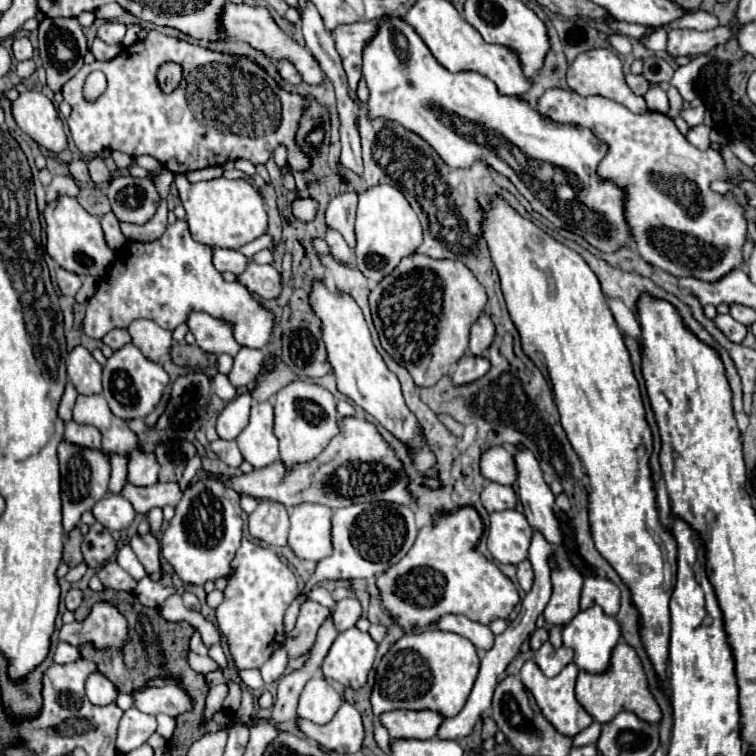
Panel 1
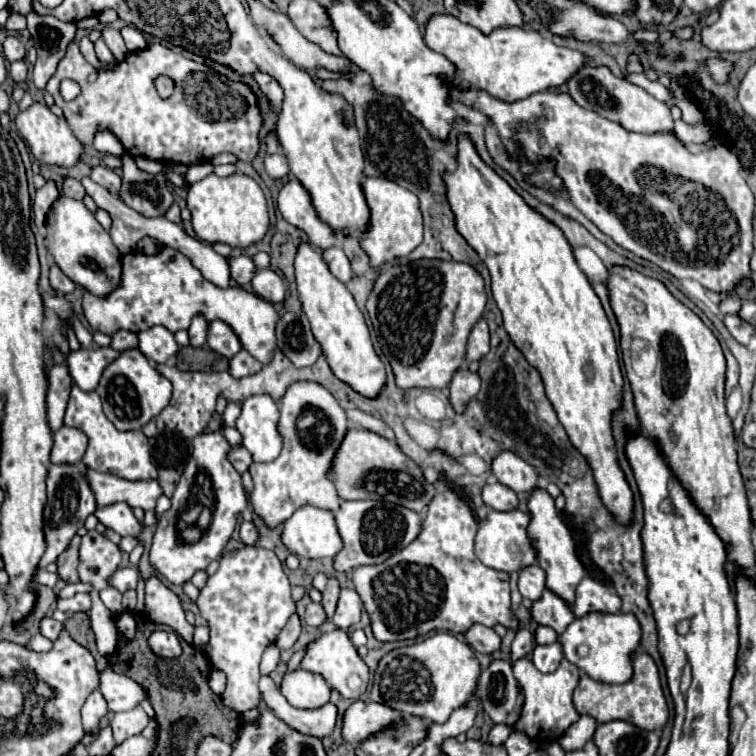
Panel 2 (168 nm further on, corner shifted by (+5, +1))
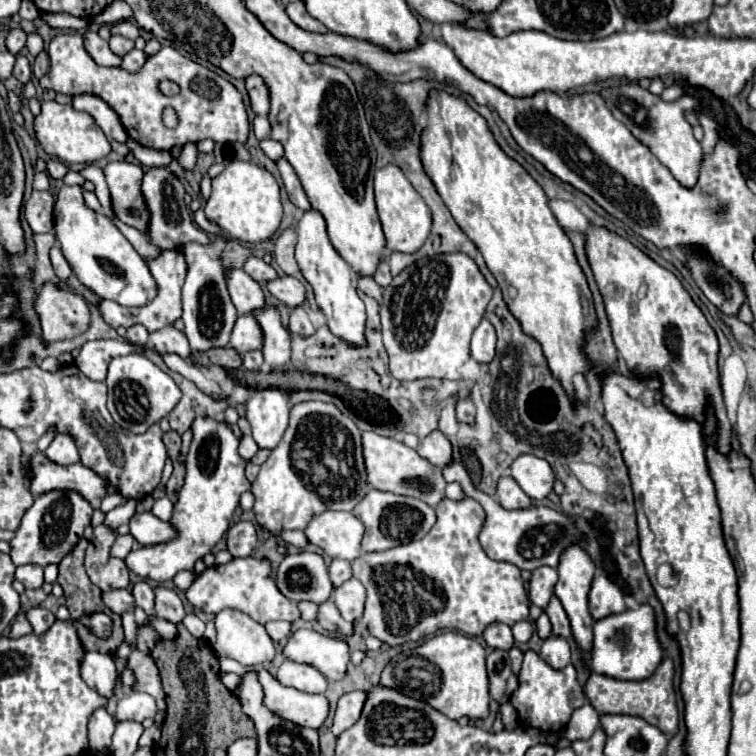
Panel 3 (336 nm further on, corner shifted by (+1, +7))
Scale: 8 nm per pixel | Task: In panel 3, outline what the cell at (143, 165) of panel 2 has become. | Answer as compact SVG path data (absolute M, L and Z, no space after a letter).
M110 162L104 168L104 176L110 188L112 206L116 216L128 224L138 228L140 232L146 232L148 226L148 208L144 206L144 198L140 194L140 182L142 182L142 168L132 162Z

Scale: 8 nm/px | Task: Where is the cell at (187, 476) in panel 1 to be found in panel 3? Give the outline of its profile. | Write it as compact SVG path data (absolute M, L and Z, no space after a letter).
M166 496L158 498L156 504L154 504L154 508L152 508L152 514L154 514L156 518L160 518L160 520L166 522L166 520L172 516L172 502L170 502Z

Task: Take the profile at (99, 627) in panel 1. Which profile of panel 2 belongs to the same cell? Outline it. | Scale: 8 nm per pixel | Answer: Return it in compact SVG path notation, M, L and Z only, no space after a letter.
M42 618L40 620L40 634L42 636L46 636L50 640L56 640L60 630L62 630L62 622L56 622L54 618Z

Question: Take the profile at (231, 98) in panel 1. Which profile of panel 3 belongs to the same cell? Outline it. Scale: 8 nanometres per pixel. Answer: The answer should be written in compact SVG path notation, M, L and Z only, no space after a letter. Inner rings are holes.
M78 32L60 34L52 38L48 46L50 54L50 72L40 78L40 86L44 90L54 90L60 94L76 96L76 94L94 94L100 96L112 110L120 116L122 126L128 136L138 144L154 150L172 150L174 146L184 146L188 142L198 144L204 138L214 142L240 142L246 144L250 134L250 120L246 112L246 104L242 94L236 90L232 82L218 76L192 62L190 58L178 54L172 46L162 46L160 52L148 56L146 64L138 72L126 72L124 68L102 68L90 58L84 50L82 36ZM160 80L174 80L180 86L180 94L164 96L158 90ZM166 106L172 106L178 114L178 124L174 128L166 128L162 122L162 112Z

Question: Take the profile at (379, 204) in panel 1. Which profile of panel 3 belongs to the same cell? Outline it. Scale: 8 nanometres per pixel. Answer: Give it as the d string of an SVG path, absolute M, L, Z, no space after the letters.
M388 164L374 174L374 194L376 194L376 206L378 206L378 218L384 228L386 236L386 250L398 250L398 252L416 252L428 238L432 216L426 206L426 202L420 198L420 194L414 190L410 180L402 174L402 170L394 164Z

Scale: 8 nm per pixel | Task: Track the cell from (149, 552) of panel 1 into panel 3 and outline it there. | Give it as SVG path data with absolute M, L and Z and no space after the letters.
M156 586L154 594L156 594L156 606L154 606L156 616L166 618L166 620L170 620L174 624L182 622L186 610L184 610L184 604L182 604L180 596L174 590L162 588L162 586Z

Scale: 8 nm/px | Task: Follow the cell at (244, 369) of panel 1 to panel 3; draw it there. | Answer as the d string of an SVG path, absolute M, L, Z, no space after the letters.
M250 350L250 352L246 352L244 356L242 356L242 366L246 368L246 370L258 370L260 366L262 366L262 352L260 350Z

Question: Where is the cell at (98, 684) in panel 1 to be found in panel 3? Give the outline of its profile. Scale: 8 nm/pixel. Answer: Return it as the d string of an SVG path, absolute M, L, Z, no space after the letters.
M98 708L92 712L88 722L88 740L92 750L106 750L110 746L112 734L116 728L116 720L106 712L106 708Z

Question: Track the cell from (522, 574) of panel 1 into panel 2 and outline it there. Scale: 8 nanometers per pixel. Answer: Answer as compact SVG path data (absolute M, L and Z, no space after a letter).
M532 564L520 572L520 578L518 578L520 594L532 602L540 600L544 592L544 582L546 582L546 572L538 564Z

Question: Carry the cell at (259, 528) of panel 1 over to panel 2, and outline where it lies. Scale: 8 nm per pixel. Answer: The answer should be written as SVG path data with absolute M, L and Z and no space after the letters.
M242 522L242 526L240 526L240 540L246 546L252 546L258 540L258 530L256 530L256 526L252 522Z

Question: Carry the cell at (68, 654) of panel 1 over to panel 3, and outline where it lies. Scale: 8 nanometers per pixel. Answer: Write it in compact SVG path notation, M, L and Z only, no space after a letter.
M20 612L18 616L16 616L16 620L14 620L14 624L12 624L12 638L18 638L18 636L26 636L26 634L32 634L34 630L32 630L32 624L28 622L28 618L26 618L26 614L24 612Z

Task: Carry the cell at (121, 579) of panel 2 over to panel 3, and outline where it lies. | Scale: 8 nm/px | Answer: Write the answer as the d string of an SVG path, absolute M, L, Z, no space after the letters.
M140 580L132 588L132 596L140 608L144 608L146 614L154 614L154 594L150 590L150 584L146 580Z

